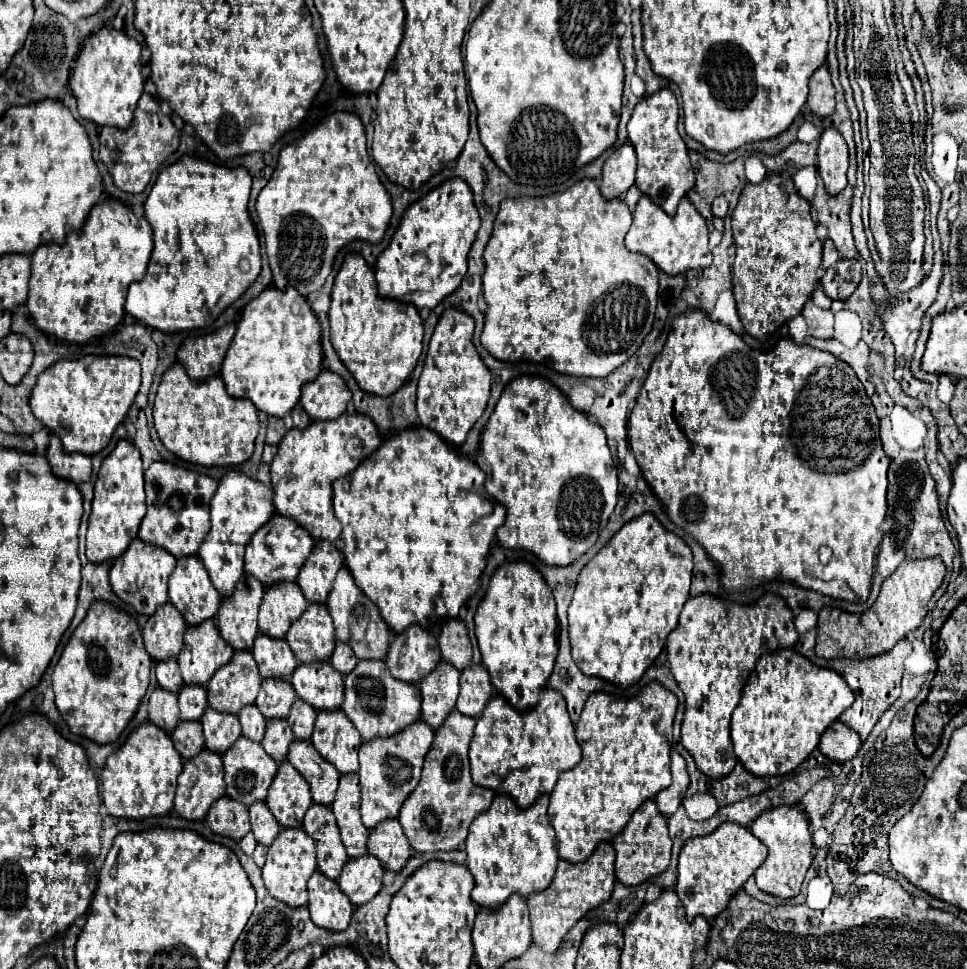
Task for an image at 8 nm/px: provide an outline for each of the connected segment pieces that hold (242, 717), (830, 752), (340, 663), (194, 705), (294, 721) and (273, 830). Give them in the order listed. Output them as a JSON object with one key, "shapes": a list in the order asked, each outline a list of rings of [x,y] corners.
{"shapes":[[[[249,705],[245,709],[241,709],[241,713],[237,715],[239,723],[243,727],[243,735],[253,739],[253,741],[261,741],[263,733],[265,733],[265,717],[261,717],[261,711],[255,705]]],[[[841,721],[829,725],[829,729],[825,729],[825,733],[821,735],[821,743],[819,743],[821,753],[835,763],[845,763],[853,759],[859,747],[861,747],[859,735],[847,725],[843,725]]],[[[337,641],[335,651],[333,651],[333,657],[331,657],[331,665],[333,665],[335,669],[339,669],[343,675],[347,675],[347,673],[353,671],[353,667],[357,665],[357,661],[359,661],[359,659],[355,657],[353,649],[351,649],[349,645],[345,645],[343,641]]],[[[183,685],[179,691],[179,709],[183,721],[197,721],[207,709],[207,691],[201,685]]],[[[297,699],[293,703],[293,709],[291,709],[287,721],[295,733],[295,739],[309,739],[311,737],[315,715],[317,715],[317,711],[311,705],[305,705],[305,701]]],[[[255,801],[249,807],[249,813],[251,813],[251,831],[257,839],[257,843],[269,847],[273,843],[273,839],[279,835],[281,825],[273,817],[273,813],[265,805],[265,801]]]]}

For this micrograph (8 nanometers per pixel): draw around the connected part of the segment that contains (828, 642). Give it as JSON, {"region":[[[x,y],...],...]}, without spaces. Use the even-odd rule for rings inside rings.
{"region":[[[915,559],[903,561],[895,573],[891,573],[883,585],[877,601],[871,609],[859,615],[861,623],[851,621],[851,613],[835,607],[823,607],[819,611],[817,623],[817,645],[815,653],[825,659],[849,657],[849,659],[867,659],[891,651],[907,633],[915,631],[923,617],[927,615],[927,603],[933,593],[941,587],[945,579],[945,565],[941,559]]]}

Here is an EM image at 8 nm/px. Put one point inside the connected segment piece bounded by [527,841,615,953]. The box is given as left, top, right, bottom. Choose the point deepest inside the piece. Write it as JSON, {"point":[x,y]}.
{"point":[578,887]}

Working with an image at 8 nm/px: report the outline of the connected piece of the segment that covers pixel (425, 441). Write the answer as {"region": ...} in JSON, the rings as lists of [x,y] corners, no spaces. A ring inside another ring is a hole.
{"region":[[[413,427],[413,429],[405,429],[401,433],[395,433],[393,437],[387,439],[387,467],[383,463],[383,469],[377,467],[377,459],[375,455],[369,457],[367,461],[363,461],[347,479],[349,479],[349,491],[345,491],[345,477],[337,479],[333,483],[333,509],[337,519],[341,521],[341,551],[345,555],[345,565],[349,567],[349,571],[355,577],[355,583],[359,585],[361,591],[365,591],[365,595],[379,607],[383,619],[387,621],[387,625],[393,631],[405,631],[409,625],[419,623],[425,629],[433,629],[433,625],[439,625],[443,619],[453,619],[457,617],[461,605],[477,591],[479,587],[479,577],[485,569],[485,561],[487,561],[487,553],[491,547],[491,541],[495,537],[497,527],[503,525],[505,521],[505,507],[501,503],[495,503],[487,497],[483,483],[485,483],[485,473],[477,467],[475,461],[463,457],[457,449],[453,449],[451,445],[447,445],[441,437],[437,437],[437,433],[433,433],[431,429],[425,427]]]}

